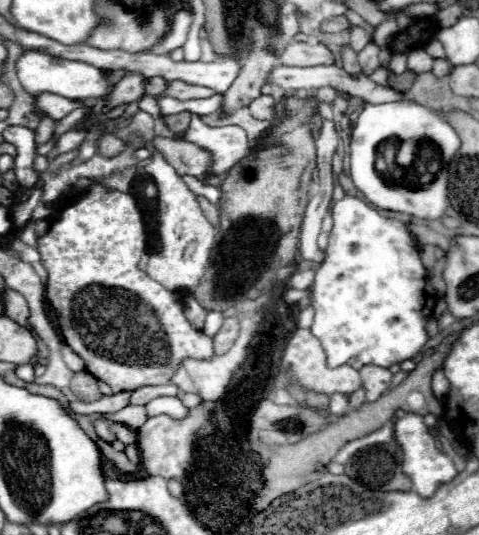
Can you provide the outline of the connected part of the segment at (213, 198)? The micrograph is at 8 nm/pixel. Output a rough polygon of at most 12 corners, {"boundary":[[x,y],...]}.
{"boundary":[[185,175],[183,183],[211,203],[219,201],[219,187],[203,183],[193,175]]}

